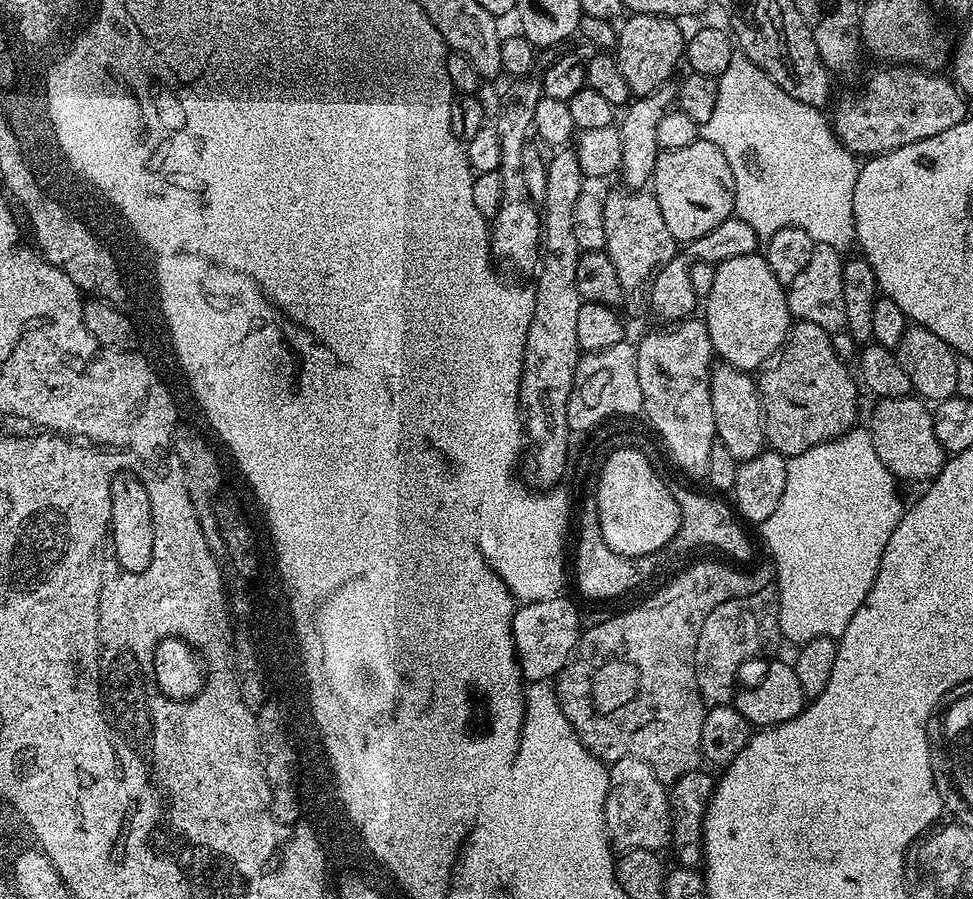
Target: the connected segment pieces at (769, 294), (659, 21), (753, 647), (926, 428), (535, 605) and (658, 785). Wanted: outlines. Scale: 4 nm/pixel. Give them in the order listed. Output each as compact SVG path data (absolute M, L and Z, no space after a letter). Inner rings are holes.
M751 252L734 258L726 258L716 264L714 287L703 301L702 319L708 327L708 337L712 343L712 351L723 363L740 368L743 372L752 374L763 369L779 353L787 340L789 331L794 323L788 309L788 293L785 285L774 278L770 266L763 255Z
M629 15L628 21L618 32L618 39L614 45L616 64L626 78L626 86L633 97L648 96L654 90L665 87L669 83L672 71L682 64L682 57L686 47L686 32L679 28L677 21L670 16L634 16Z
M769 586L769 587L763 588L762 590L758 590L754 594L746 594L742 598L734 598L730 602L722 602L722 606L714 606L714 610L710 610L710 614L706 614L706 622L702 622L702 634L698 634L698 646L694 650L694 666L696 667L696 681L698 682L698 690L700 691L700 697L704 699L705 705L711 706L713 704L732 704L734 697L738 691L738 683L736 684L736 675L739 674L740 667L742 667L743 664L747 662L747 660L754 659L755 656L764 656L765 655L764 657L767 657L769 654L772 654L772 653L767 654L767 652L774 651L775 648L779 646L779 644L782 644L782 637L780 634L780 593L779 593L779 591L777 591L777 589L775 587Z
M915 395L889 400L876 400L870 431L878 458L891 470L897 481L924 480L931 482L944 469L946 453L934 434L933 409ZM928 407L928 408L927 408Z
M566 596L523 603L512 618L512 640L515 642L521 675L531 683L553 679L568 664L581 631L578 610Z
M627 756L611 763L608 771L608 788L604 822L609 844L615 851L633 852L636 849L652 851L670 848L672 840L672 811L668 803L667 787L650 770L648 763Z

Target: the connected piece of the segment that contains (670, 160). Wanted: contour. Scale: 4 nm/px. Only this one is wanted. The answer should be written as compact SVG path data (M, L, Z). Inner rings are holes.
M703 138L678 150L661 151L652 171L650 188L677 242L697 240L702 234L710 234L714 226L733 215L736 207L736 183L730 162L726 162L726 154L722 154L714 142Z

